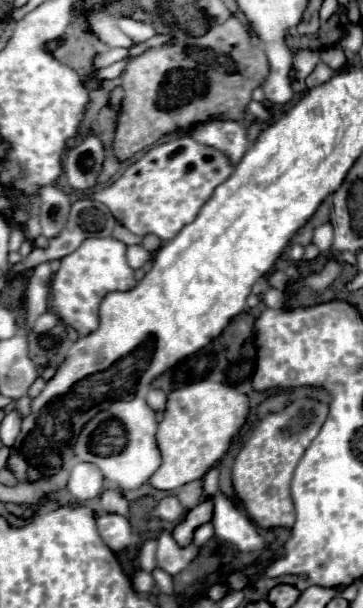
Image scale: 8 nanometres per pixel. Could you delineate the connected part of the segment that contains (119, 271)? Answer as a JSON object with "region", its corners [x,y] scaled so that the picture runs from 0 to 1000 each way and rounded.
{"region":[[[245,391],[207,414],[168,424],[168,441],[140,461],[146,510],[201,539],[218,553],[240,553],[273,536],[273,500],[278,493],[317,477],[361,477],[377,461],[366,441],[344,424],[350,405],[317,391]]]}

